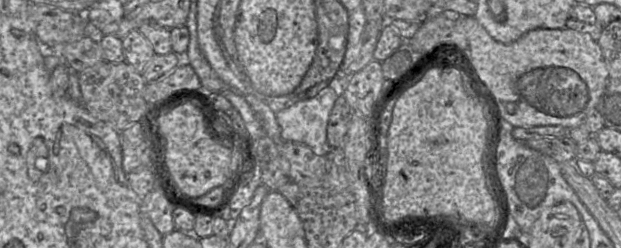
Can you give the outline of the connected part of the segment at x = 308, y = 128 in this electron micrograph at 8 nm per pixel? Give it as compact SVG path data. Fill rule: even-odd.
M330 85L315 97L277 112L281 140L303 143L315 154L326 156L332 150L327 141L328 120L340 95L338 87Z

